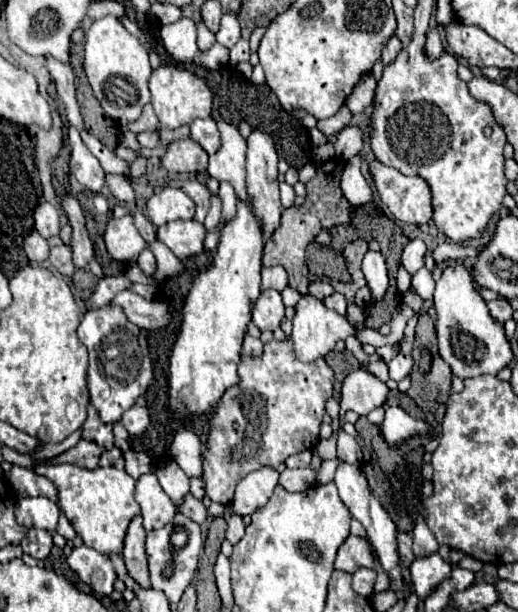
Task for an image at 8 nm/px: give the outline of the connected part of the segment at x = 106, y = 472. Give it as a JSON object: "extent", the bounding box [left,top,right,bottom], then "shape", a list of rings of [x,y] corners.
{"extent":[34,465,140,553],"shape":[[[38,465],[34,469],[58,487],[58,505],[66,519],[72,523],[76,533],[84,539],[84,545],[98,553],[122,553],[128,523],[140,513],[134,499],[134,479],[116,467],[98,467],[94,471],[78,465]]]}

